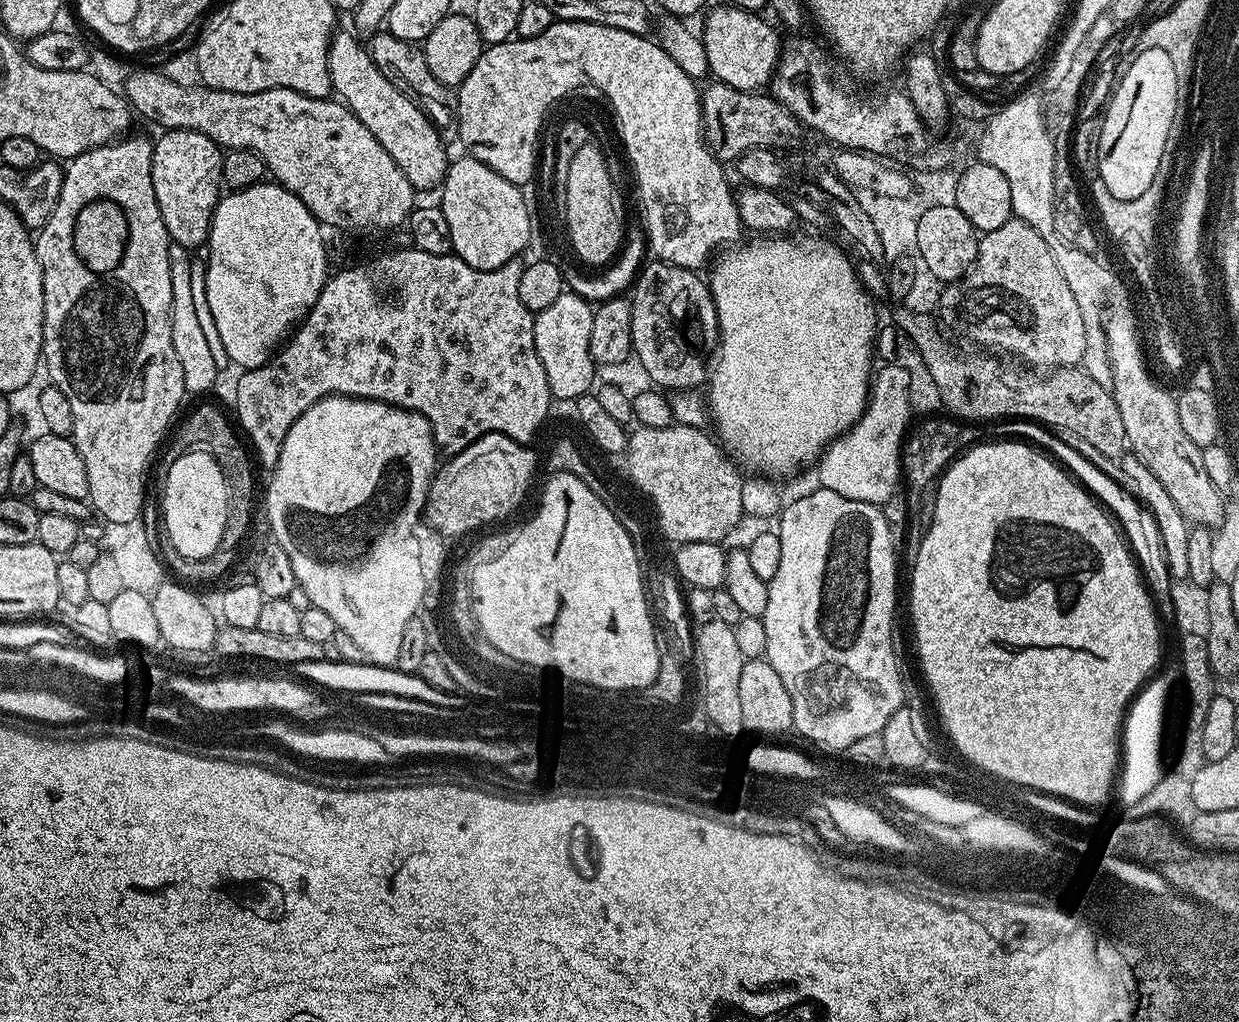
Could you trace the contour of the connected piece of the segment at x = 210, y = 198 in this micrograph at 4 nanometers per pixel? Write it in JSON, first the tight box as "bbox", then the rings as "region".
{"bbox":[152,128,224,250],"region":[[[169,128],[159,133],[160,137],[155,137],[152,146],[152,181],[154,182],[154,194],[158,198],[158,210],[162,214],[162,222],[168,231],[168,238],[172,244],[181,244],[183,248],[195,250],[196,247],[203,245],[208,239],[208,231],[212,225],[212,212],[216,208],[216,203],[220,201],[222,195],[222,177],[224,174],[224,152],[219,144],[213,142],[210,138],[206,138],[206,134],[202,134],[198,130],[186,130],[185,128]]]}

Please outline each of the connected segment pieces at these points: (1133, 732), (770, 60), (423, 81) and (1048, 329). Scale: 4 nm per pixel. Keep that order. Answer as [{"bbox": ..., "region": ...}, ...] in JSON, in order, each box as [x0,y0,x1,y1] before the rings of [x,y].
[{"bbox":[1118,668,1180,804],"region":[[[1174,668],[1162,672],[1163,670],[1137,693],[1125,715],[1122,728],[1128,736],[1128,745],[1124,748],[1128,751],[1128,760],[1124,763],[1128,768],[1128,776],[1118,778],[1119,793],[1124,800],[1135,801],[1137,804],[1147,799],[1149,792],[1157,785],[1164,773],[1163,767],[1160,768],[1160,742],[1164,726],[1164,712],[1170,690],[1175,683],[1176,685],[1179,683],[1180,674]]]},{"bbox":[702,2,782,92],"region":[[[724,2],[721,8],[714,9],[705,18],[702,41],[708,59],[708,70],[719,83],[747,92],[769,87],[776,63],[780,60],[782,36],[762,17],[763,15],[747,12],[744,8],[735,8],[732,3]]]},{"bbox":[370,30,458,142],"region":[[[380,30],[371,37],[370,51],[372,61],[378,66],[378,70],[382,70],[382,74],[386,74],[390,86],[402,90],[402,94],[406,94],[410,102],[418,105],[431,118],[445,142],[455,141],[458,136],[458,121],[453,89],[449,85],[438,82],[438,78],[430,74],[430,66],[426,66],[423,47],[411,40],[394,38],[394,34],[390,34],[387,30]]]},{"bbox":[939,218,1086,370],"region":[[[1013,218],[1006,222],[1006,226],[983,233],[972,269],[964,279],[947,285],[943,291],[939,319],[954,331],[969,336],[974,343],[981,344],[984,347],[981,349],[996,354],[1009,352],[1012,355],[1009,357],[1036,370],[1071,368],[1084,359],[1086,326],[1082,322],[1082,310],[1078,310],[1078,298],[1074,298],[1074,290],[1066,286],[1066,278],[1062,278],[1062,270],[1058,270],[1058,262],[1050,246],[1042,242],[1042,234],[1026,222]]]}]

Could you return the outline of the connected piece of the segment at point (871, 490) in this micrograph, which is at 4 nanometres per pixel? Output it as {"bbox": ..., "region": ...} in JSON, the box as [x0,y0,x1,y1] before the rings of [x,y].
{"bbox":[818,362,914,506],"region":[[[888,362],[883,367],[881,372],[879,369],[872,377],[868,404],[860,416],[860,421],[852,425],[844,435],[831,441],[818,461],[819,487],[834,490],[834,494],[842,494],[842,498],[854,498],[858,502],[877,506],[883,506],[892,495],[898,492],[898,485],[902,480],[902,445],[910,428],[908,419],[914,416],[912,405],[908,401],[907,370],[898,362]]]}

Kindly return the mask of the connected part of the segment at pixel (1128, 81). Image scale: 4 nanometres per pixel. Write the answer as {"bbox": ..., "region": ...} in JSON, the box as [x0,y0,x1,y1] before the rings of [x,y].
{"bbox":[1096,50,1178,200],"region":[[[1163,50],[1143,51],[1123,72],[1102,112],[1096,156],[1106,190],[1114,198],[1130,200],[1150,190],[1154,174],[1163,165],[1164,153],[1169,151],[1168,135],[1172,123],[1178,120],[1178,87],[1173,63]]]}

